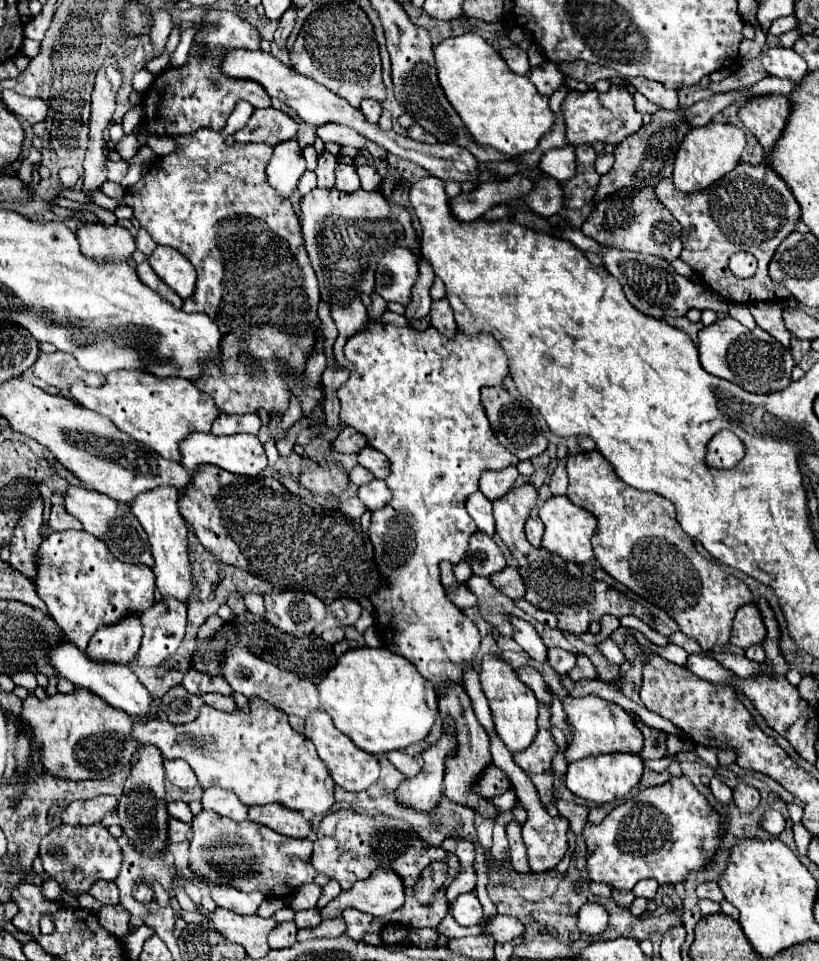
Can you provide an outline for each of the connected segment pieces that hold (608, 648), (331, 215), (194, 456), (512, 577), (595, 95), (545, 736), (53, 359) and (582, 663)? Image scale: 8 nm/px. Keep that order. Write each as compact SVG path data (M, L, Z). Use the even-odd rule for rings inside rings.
M606 639L604 643L600 643L598 645L598 649L602 651L602 655L610 661L610 663L624 663L624 655L622 655L622 651L616 647L616 643L612 641L612 639Z
M314 189L302 197L302 235L306 241L306 251L310 255L310 265L314 267L320 283L320 295L330 305L332 317L338 325L338 339L334 343L334 355L350 372L352 363L344 359L342 347L348 335L364 329L368 315L360 299L362 293L372 293L374 289L374 271L390 247L408 247L420 255L420 241L412 225L412 215L402 207L382 197L378 191L368 193L358 189L350 195L340 193L338 189L322 191Z
M192 433L190 437L186 437L180 443L180 451L182 451L182 463L190 473L194 473L200 465L212 463L212 465L218 465L220 469L226 469L230 473L254 477L254 475L260 475L268 465L268 459L264 453L264 443L256 435L246 435L246 433L232 435L232 437L216 437L212 433L208 433L208 435L206 433Z
M504 567L504 571L496 573L490 577L490 583L504 595L508 595L510 599L518 599L524 595L524 581L518 573L516 567Z
M612 85L606 93L598 93L596 89L584 93L570 91L562 103L562 113L566 119L566 143L572 147L594 141L618 145L642 127L642 115L634 109L632 95L620 85Z
M538 729L536 739L530 743L526 751L514 753L514 763L522 767L528 775L530 773L546 773L550 769L550 761L554 757L556 745L552 741L552 735L548 729Z
M56 351L52 355L40 353L40 357L32 369L34 369L36 377L40 377L48 385L56 387L64 399L72 399L72 395L68 395L68 387L72 383L82 381L84 385L90 385L90 387L102 387L104 379L106 379L104 375L96 375L96 373L88 373L88 371L80 369L76 359L62 351Z
M576 655L576 657L578 657L578 661L576 661L574 669L568 673L568 677L570 677L572 681L580 681L580 679L596 679L598 673L596 673L592 661L590 661L586 655Z

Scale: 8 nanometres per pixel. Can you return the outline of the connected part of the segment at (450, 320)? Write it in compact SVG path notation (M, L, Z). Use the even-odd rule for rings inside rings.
M440 299L440 301L432 303L430 319L432 319L432 327L436 327L442 335L446 335L446 337L456 335L456 321L454 321L452 307L450 307L448 299Z

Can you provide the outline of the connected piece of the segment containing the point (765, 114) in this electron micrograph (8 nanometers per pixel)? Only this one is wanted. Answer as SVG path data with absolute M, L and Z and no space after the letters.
M762 95L744 101L738 115L744 127L758 139L762 149L768 153L776 145L776 139L786 125L790 107L792 103L784 95Z

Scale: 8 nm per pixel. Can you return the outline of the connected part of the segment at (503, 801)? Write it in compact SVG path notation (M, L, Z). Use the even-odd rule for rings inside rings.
M513 789L508 790L506 793L493 798L495 807L498 807L500 811L506 811L514 807L517 797Z

